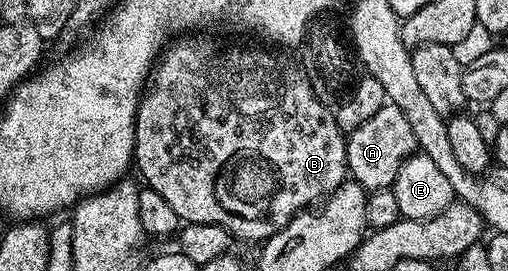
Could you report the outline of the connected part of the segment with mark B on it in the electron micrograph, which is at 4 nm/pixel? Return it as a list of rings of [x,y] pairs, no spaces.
[[[195,34],[190,38],[179,38],[168,43],[165,50],[160,52],[159,59],[155,61],[149,83],[139,97],[139,109],[135,115],[133,164],[136,169],[139,167],[139,172],[143,175],[142,183],[148,188],[157,190],[157,194],[161,194],[161,198],[165,198],[165,202],[173,206],[173,211],[179,215],[180,221],[188,224],[197,222],[215,224],[218,228],[224,228],[231,233],[236,241],[262,242],[280,232],[300,212],[318,205],[334,192],[337,185],[348,179],[345,133],[337,126],[334,111],[320,101],[317,94],[313,92],[306,67],[302,63],[299,65],[293,57],[286,56],[283,53],[286,51],[270,52],[269,49],[258,48],[255,44],[226,44],[215,36],[203,35],[207,34]]]

